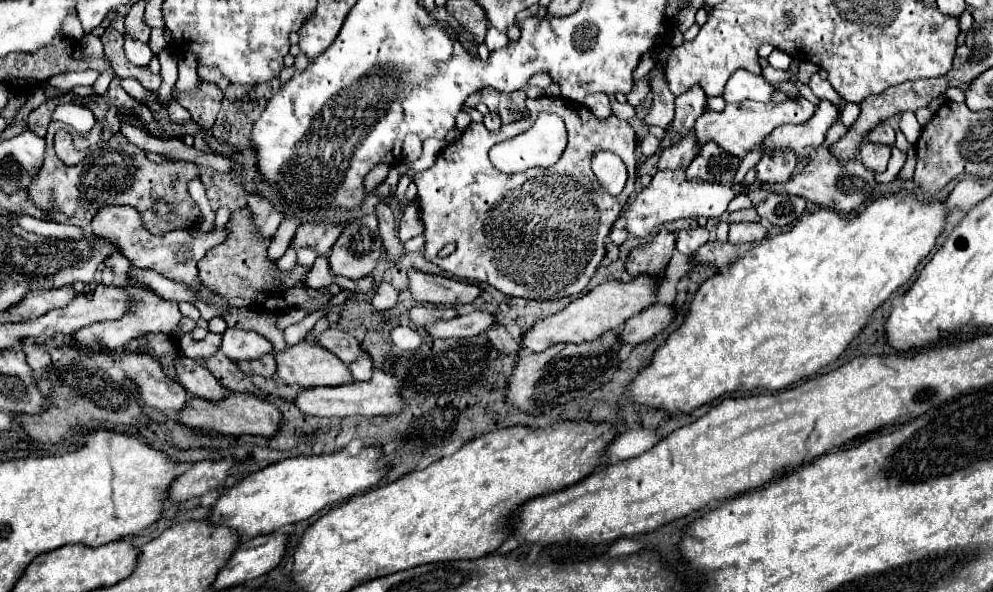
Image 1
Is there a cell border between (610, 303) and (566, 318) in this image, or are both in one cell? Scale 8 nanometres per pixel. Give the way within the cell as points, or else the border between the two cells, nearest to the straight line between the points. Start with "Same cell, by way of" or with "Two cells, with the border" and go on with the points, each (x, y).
Same cell, by way of (588, 308)

